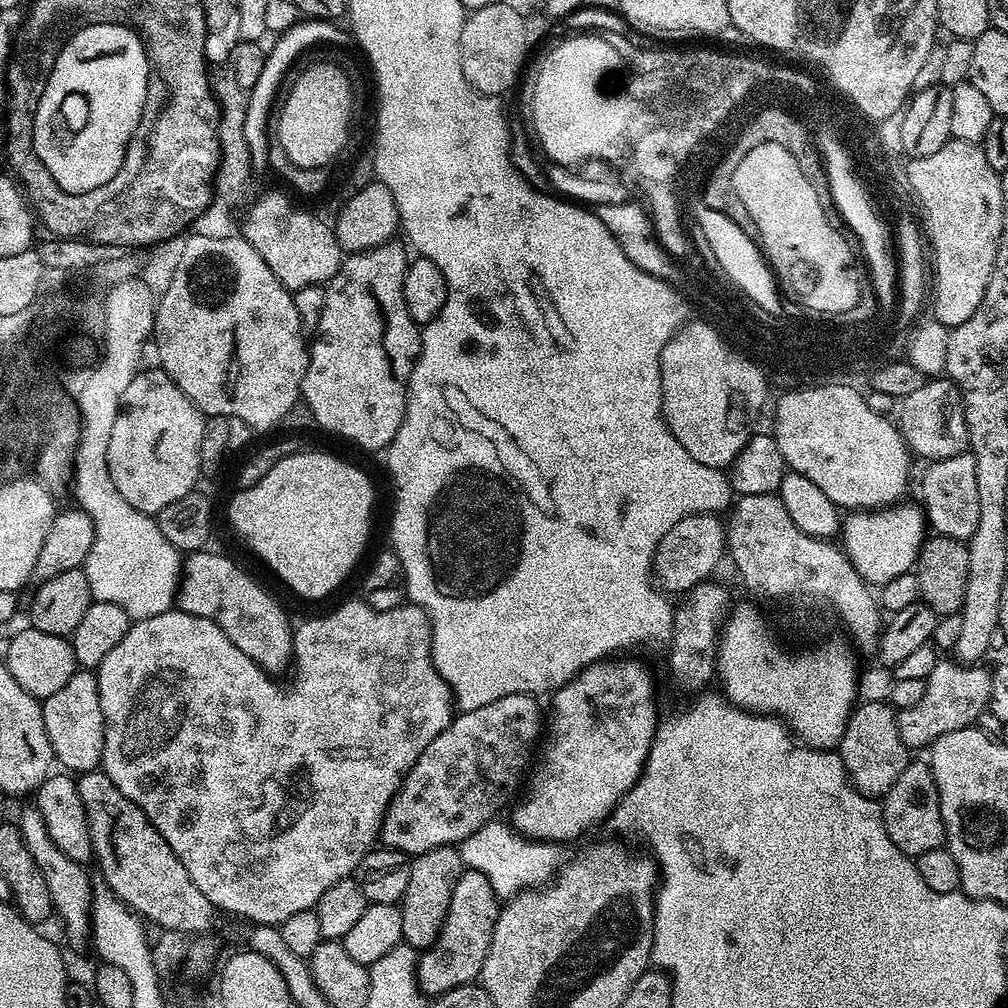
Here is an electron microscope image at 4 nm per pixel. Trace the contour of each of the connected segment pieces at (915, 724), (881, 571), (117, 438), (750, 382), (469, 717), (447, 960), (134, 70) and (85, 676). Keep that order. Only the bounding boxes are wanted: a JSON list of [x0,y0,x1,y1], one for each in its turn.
[[896,659,992,749],[842,502,926,586],[108,367,205,514],[664,324,766,469],[379,692,542,858],[416,868,501,997],[34,22,150,194],[42,670,104,774]]

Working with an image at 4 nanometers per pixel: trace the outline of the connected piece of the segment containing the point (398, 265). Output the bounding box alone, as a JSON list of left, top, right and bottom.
[300,243,421,449]

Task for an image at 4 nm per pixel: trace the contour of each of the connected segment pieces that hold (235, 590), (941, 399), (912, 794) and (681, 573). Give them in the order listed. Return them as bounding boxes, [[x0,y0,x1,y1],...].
[[175,550,293,674],[899,378,968,462],[882,759,945,857],[652,512,726,594]]

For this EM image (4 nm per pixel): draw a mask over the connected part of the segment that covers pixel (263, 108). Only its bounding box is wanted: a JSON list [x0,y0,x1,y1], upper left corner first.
[245,18,340,174]

